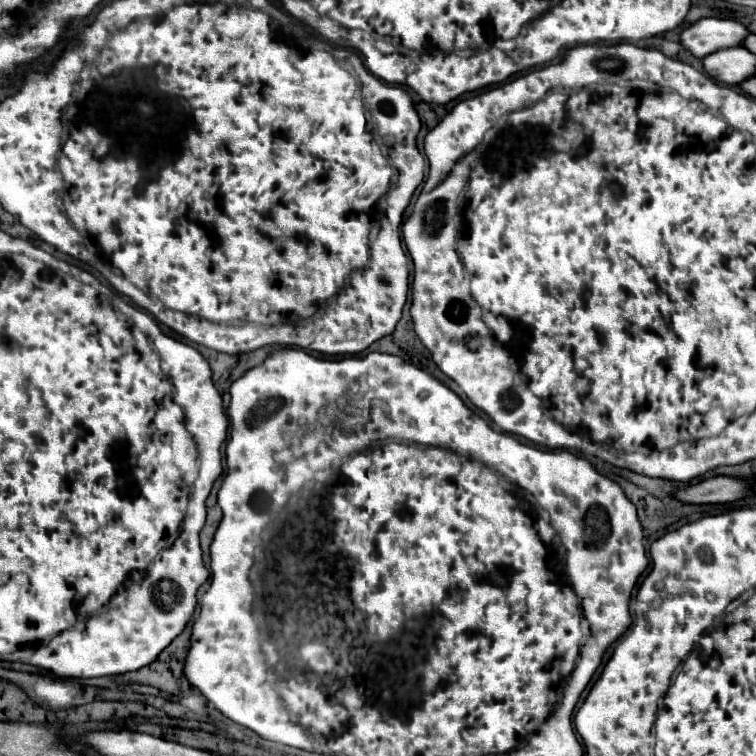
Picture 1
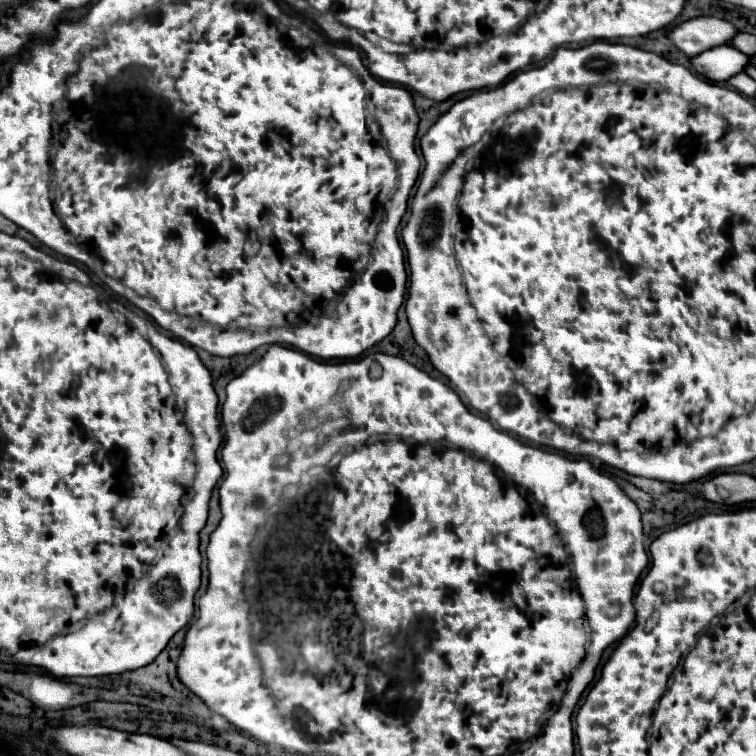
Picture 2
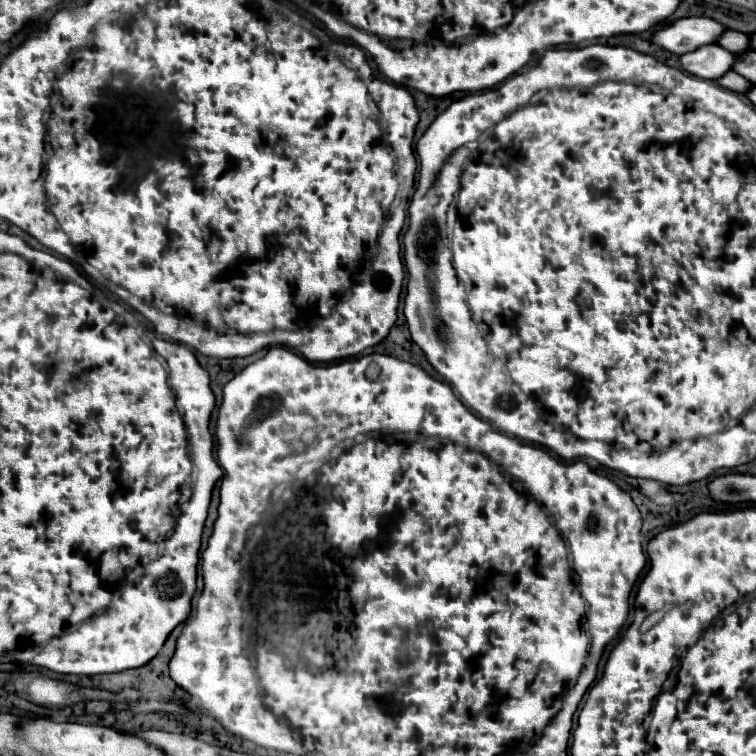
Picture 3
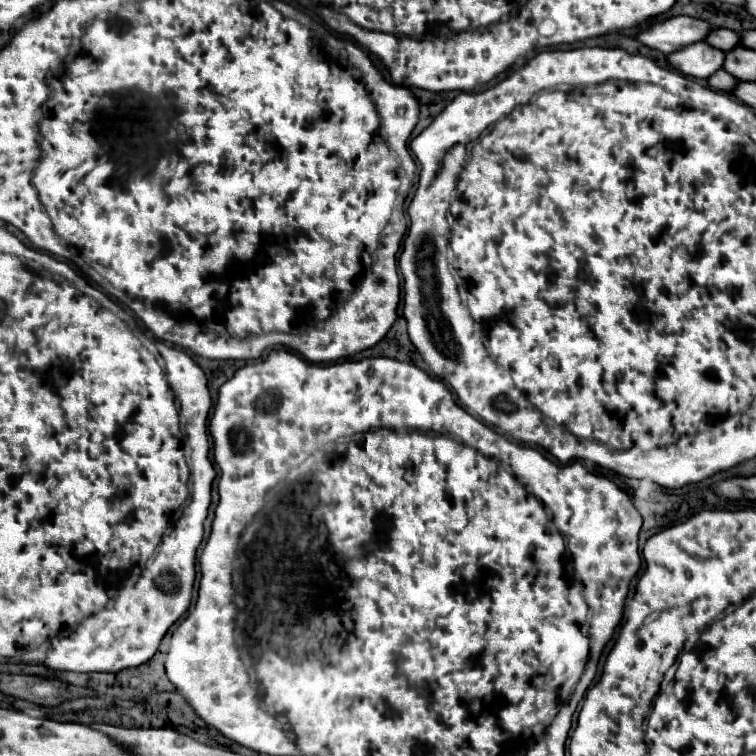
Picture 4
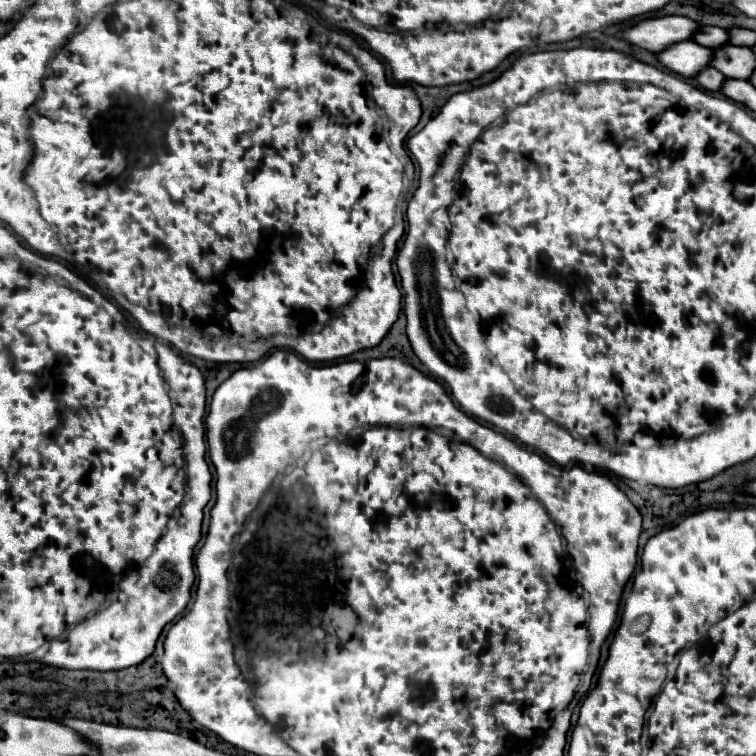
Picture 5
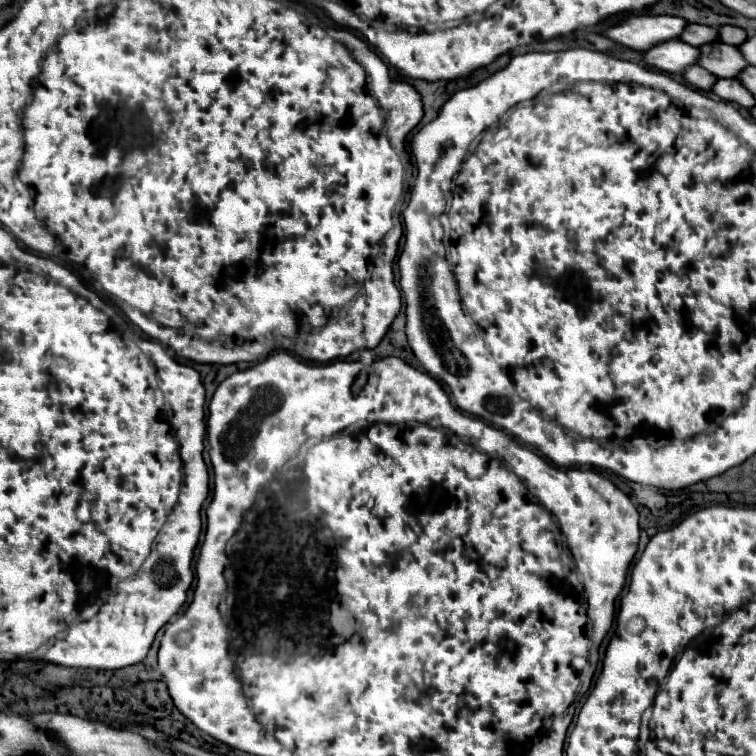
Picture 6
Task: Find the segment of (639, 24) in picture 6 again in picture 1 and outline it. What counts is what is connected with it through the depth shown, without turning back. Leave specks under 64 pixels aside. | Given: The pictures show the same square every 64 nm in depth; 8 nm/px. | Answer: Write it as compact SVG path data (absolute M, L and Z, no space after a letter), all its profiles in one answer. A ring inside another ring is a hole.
M704 18L682 32L680 42L698 58L712 52L742 46L742 40L750 36L750 30L738 20L728 18Z

